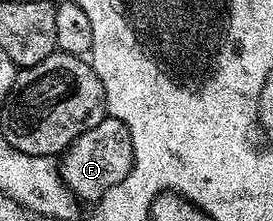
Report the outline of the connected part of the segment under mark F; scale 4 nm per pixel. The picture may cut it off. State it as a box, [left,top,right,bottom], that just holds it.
[60,117,133,205]

